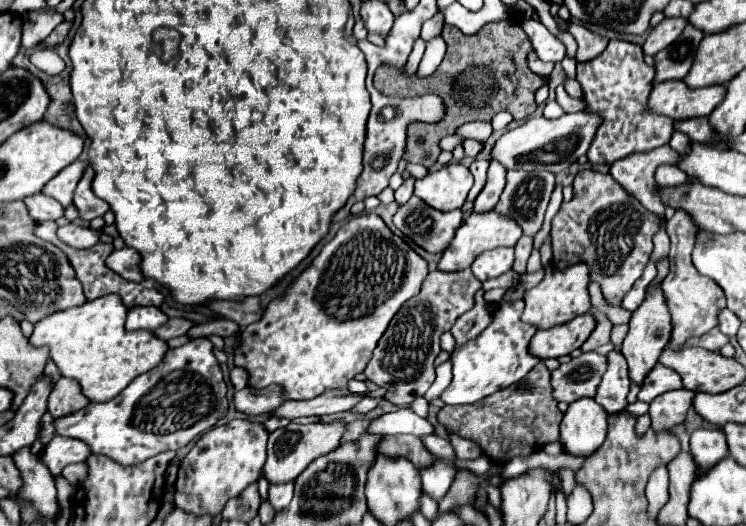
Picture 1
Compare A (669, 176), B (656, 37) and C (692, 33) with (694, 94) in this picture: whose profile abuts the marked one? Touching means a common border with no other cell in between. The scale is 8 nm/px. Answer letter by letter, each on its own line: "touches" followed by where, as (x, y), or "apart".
A: apart
B: apart
C: touches (669, 79)

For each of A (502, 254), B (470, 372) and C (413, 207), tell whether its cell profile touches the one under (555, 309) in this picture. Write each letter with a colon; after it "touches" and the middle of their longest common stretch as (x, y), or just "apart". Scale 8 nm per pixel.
A: apart
B: touches (521, 315)
C: apart

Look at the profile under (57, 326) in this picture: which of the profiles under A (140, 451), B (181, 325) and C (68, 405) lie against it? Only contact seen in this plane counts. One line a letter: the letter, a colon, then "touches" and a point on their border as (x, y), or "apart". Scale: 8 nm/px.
A: touches (131, 381)
B: touches (158, 337)
C: touches (79, 386)

